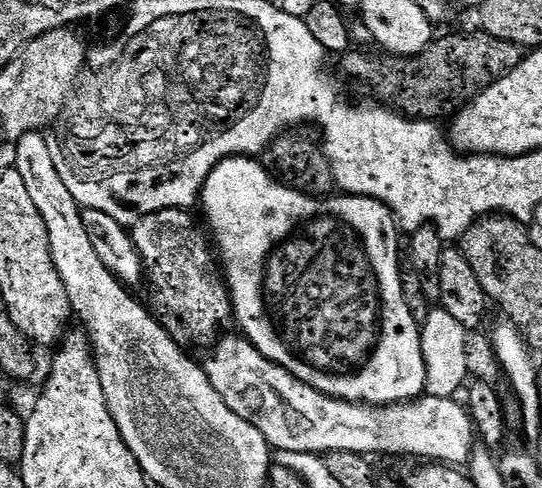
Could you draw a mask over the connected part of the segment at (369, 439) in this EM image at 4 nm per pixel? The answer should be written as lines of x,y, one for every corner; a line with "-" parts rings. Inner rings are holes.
224,337
216,340
213,352
209,355
209,360
204,360
203,366
207,377
219,394
227,401
227,405
235,413
239,413
239,417
249,420
259,428
266,440
268,440
270,448
276,449
278,452
294,451
295,453
311,453
312,455
324,456
326,453
332,452
349,452
351,454
361,454
366,457
374,457
373,455
418,455
421,461
440,461
445,465
465,465
469,460
474,458
473,439
475,441
475,428
473,419
468,410
462,404
457,404
456,398
444,399
443,397
435,397
426,394
419,399
410,399
403,403
387,403
384,405
370,405
368,403
350,403
348,399
336,399
333,395
325,395
322,391
317,391
311,384
305,383
302,379
297,379
292,375
286,367
280,367
278,363
272,363
270,359
265,357
263,353
259,353
259,349
255,349
252,343
244,337
238,339
224,339

